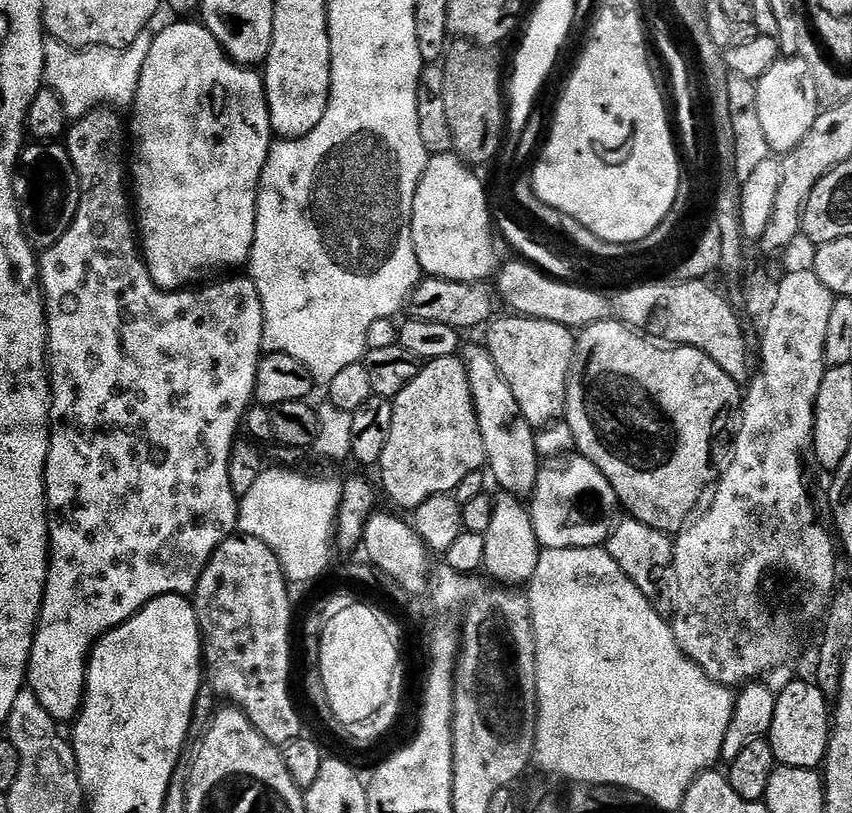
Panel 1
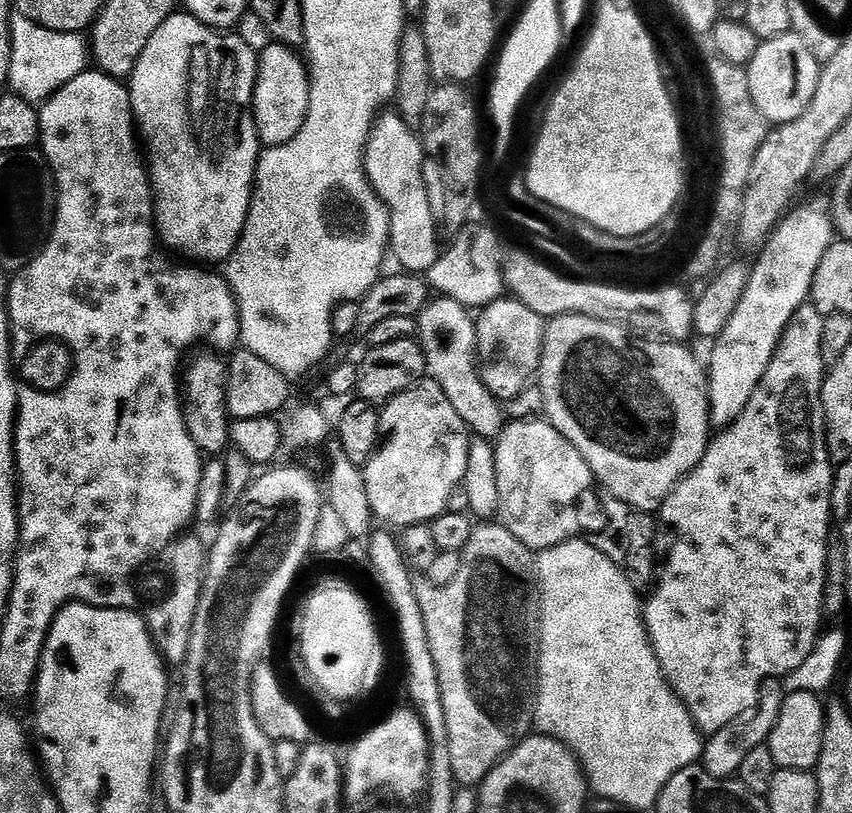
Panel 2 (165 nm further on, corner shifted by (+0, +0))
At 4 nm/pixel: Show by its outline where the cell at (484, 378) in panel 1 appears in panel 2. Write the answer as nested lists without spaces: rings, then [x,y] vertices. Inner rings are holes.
[[[452,320],[452,344],[448,344],[448,352],[444,352],[440,360],[428,360],[428,368],[436,375],[433,376],[435,381],[444,388],[444,393],[450,398],[454,410],[458,410],[469,429],[477,437],[492,442],[506,427],[506,408],[491,389],[480,388],[485,377],[476,380],[476,375],[481,373],[481,369],[472,372],[472,328],[475,325],[468,324],[468,320]]]

